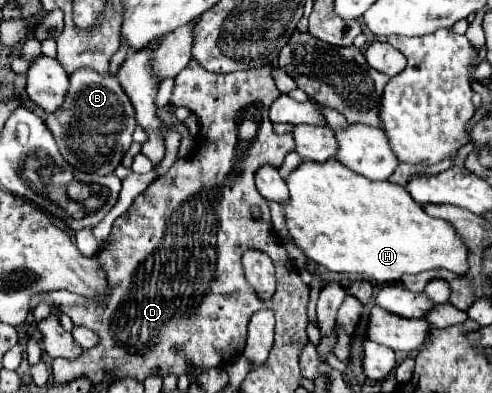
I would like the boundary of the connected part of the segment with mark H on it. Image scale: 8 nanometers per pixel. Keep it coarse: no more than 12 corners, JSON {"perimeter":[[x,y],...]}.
{"perimeter":[[339,160],[303,162],[295,246],[373,286],[463,276],[457,230]]}

